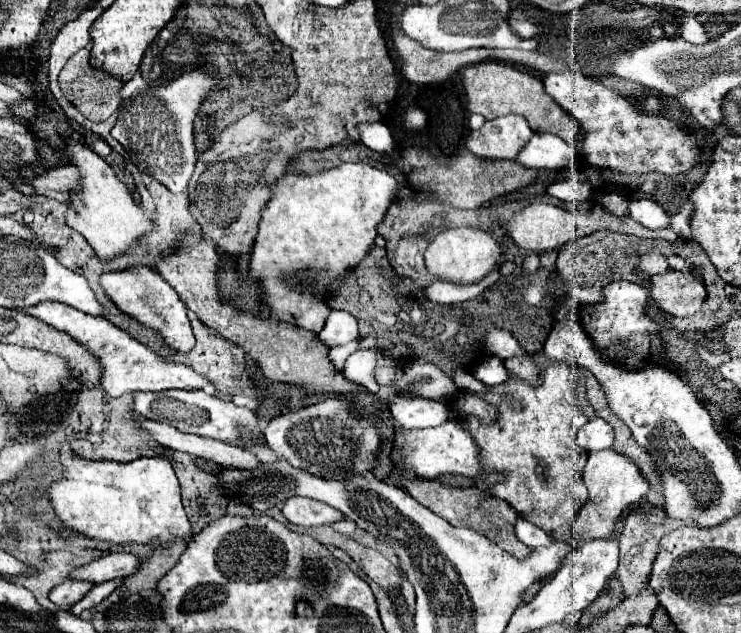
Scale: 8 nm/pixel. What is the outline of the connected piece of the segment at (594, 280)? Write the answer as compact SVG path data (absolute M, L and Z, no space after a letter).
M598 231L580 239L574 239L570 243L566 243L560 253L558 253L558 261L556 267L562 273L562 277L566 279L570 293L574 297L578 297L578 301L582 305L594 305L598 301L602 301L602 287L610 281L618 281L618 279L626 279L632 283L648 283L650 275L646 275L634 261L634 253L662 253L664 257L670 255L682 255L684 259L690 257L690 243L686 239L676 239L672 241L664 241L664 239L640 239L640 237L632 237L632 235L624 235L624 233L612 233L612 231Z

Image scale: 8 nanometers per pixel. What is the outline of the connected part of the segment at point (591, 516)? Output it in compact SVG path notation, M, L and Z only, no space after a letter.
M602 449L602 451L592 451L588 457L588 463L584 467L584 483L588 487L588 501L576 515L572 529L582 537L590 535L594 539L600 537L612 537L616 519L624 511L624 507L638 503L652 487L644 479L640 467L628 457L622 455L614 449Z

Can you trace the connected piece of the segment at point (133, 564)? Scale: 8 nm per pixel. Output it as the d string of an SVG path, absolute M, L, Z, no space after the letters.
M110 553L106 557L100 557L76 571L72 571L72 579L92 581L92 583L104 583L116 577L132 575L140 569L142 559L136 553Z

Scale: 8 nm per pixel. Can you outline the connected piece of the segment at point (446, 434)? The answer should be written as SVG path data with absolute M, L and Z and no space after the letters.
M448 421L440 427L430 427L430 429L396 427L394 445L400 449L404 469L412 471L420 479L438 479L440 475L464 475L464 477L472 477L475 487L489 495L491 494L490 485L504 479L502 475L482 473L472 435L468 435L468 431L462 429L462 425L458 421Z

